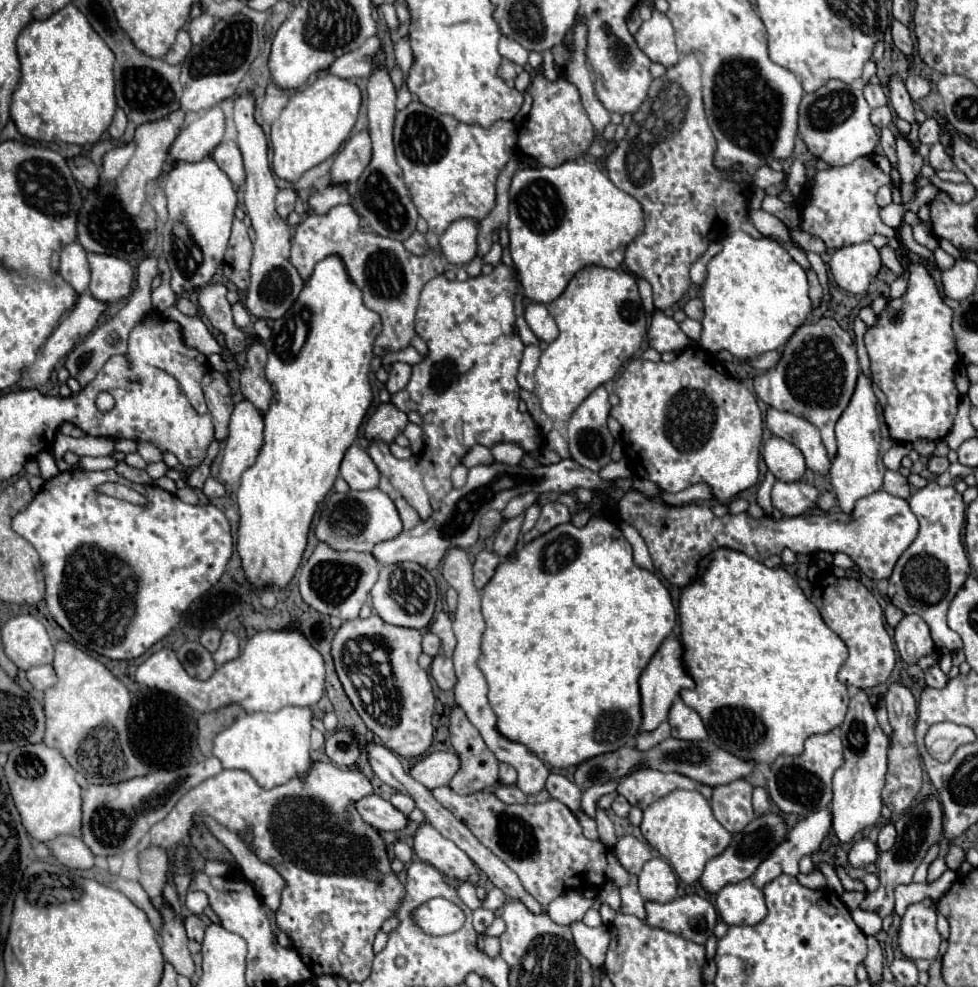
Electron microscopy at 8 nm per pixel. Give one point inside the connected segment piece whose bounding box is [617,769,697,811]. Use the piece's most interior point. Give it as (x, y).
(640, 789)

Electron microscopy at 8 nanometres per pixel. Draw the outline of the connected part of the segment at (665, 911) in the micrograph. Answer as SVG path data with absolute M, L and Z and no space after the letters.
M683 895L669 903L645 903L645 923L703 945L717 925L717 909L699 895Z

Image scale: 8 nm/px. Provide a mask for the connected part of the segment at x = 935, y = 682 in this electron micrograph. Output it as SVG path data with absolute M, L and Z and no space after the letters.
M931 665L931 667L925 671L925 683L927 683L929 687L941 689L941 687L947 683L947 675L939 669L939 665Z

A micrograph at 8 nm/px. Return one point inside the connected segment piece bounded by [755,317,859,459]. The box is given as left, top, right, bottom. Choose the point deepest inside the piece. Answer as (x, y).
(819, 365)

